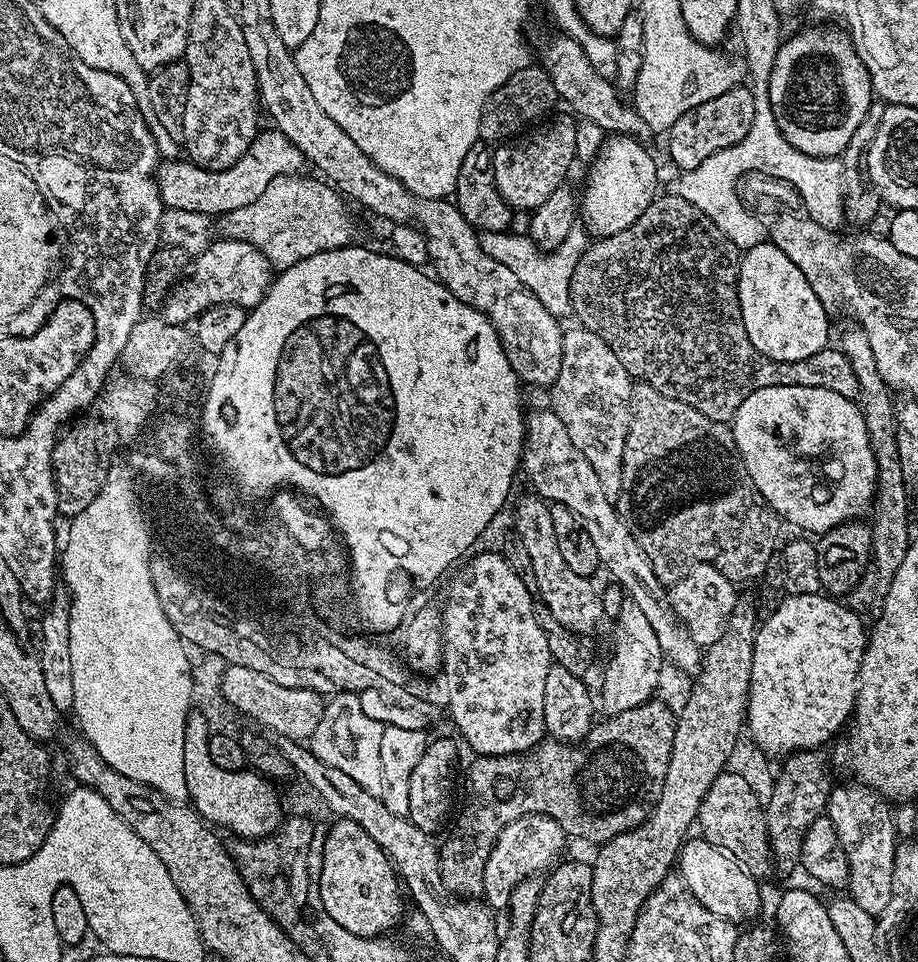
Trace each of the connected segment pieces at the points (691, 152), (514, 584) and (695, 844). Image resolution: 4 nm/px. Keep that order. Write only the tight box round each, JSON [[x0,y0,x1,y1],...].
[[666,86,754,172],[442,551,554,756],[678,838,760,926]]

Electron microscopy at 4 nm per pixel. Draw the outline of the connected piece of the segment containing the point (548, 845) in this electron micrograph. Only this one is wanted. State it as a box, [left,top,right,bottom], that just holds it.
[483,816,564,910]

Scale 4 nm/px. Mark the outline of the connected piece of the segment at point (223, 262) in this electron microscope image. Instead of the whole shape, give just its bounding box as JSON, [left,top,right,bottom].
[162,239,274,326]

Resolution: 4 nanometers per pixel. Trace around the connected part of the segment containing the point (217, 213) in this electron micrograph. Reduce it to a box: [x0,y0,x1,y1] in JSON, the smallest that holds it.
[156,130,306,218]

